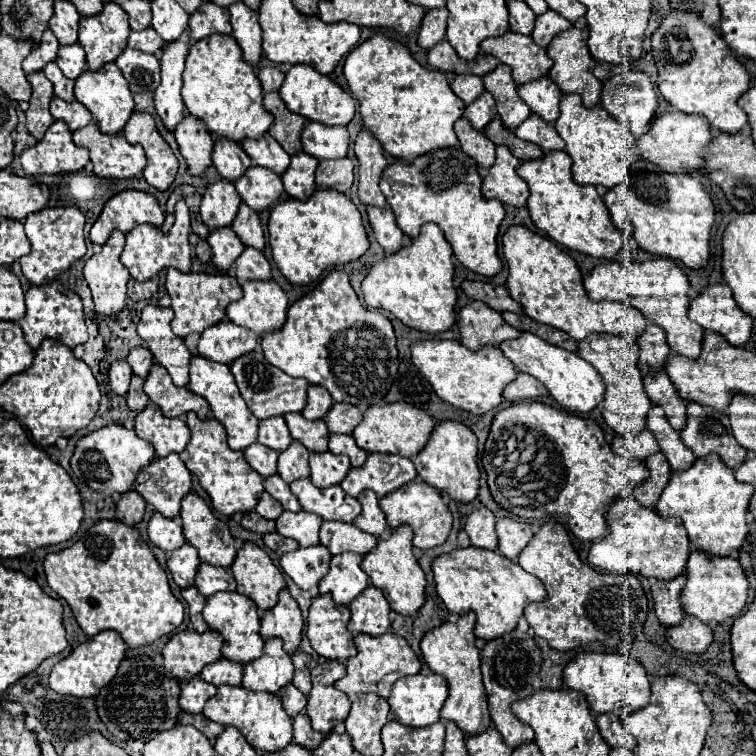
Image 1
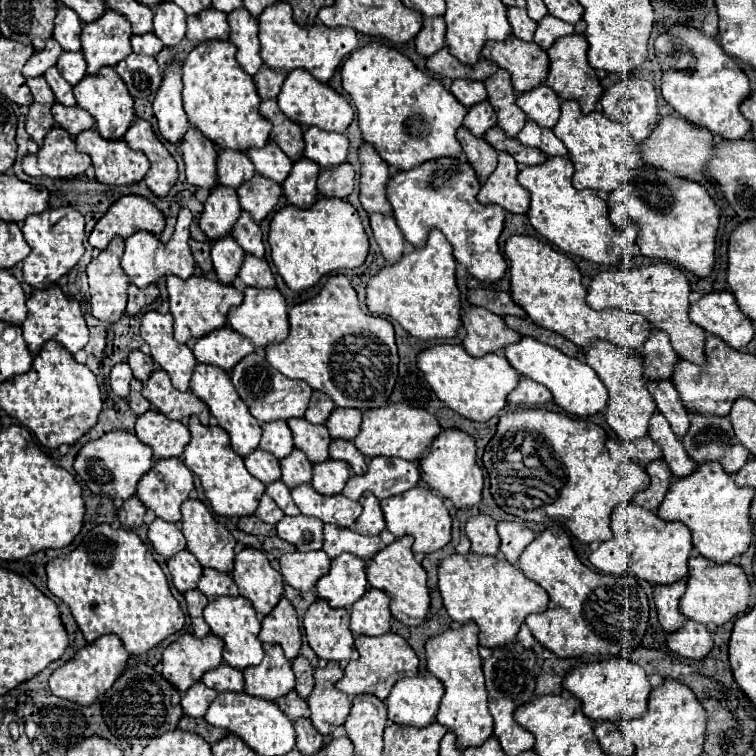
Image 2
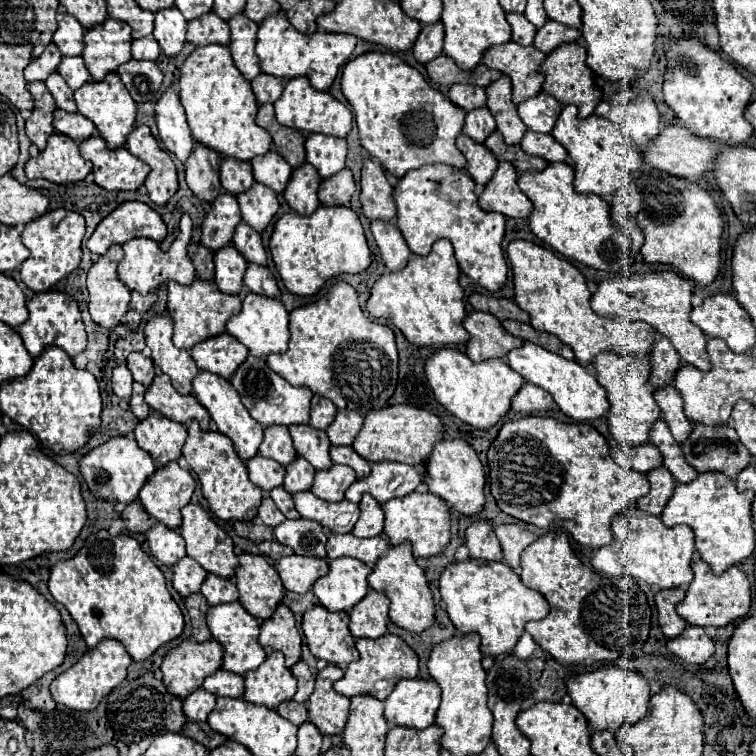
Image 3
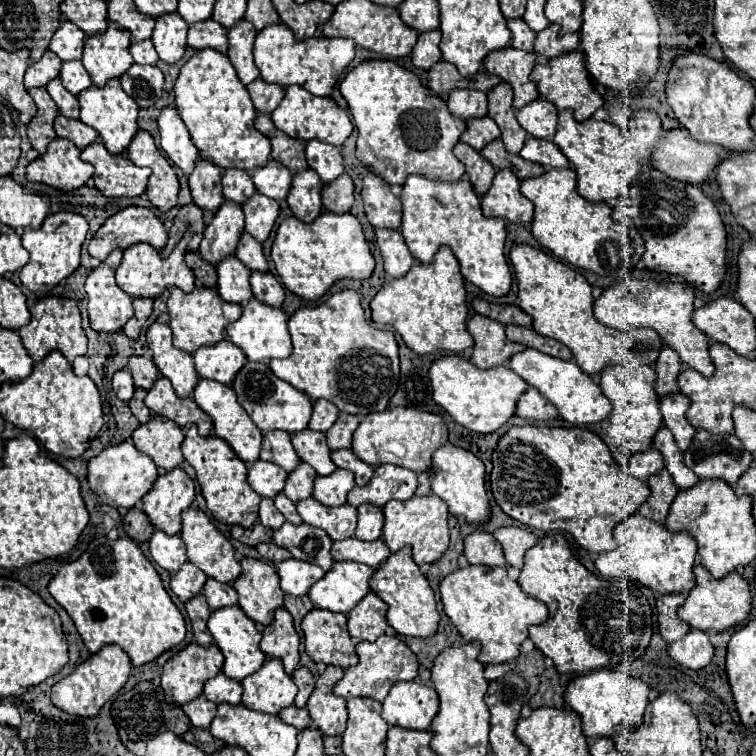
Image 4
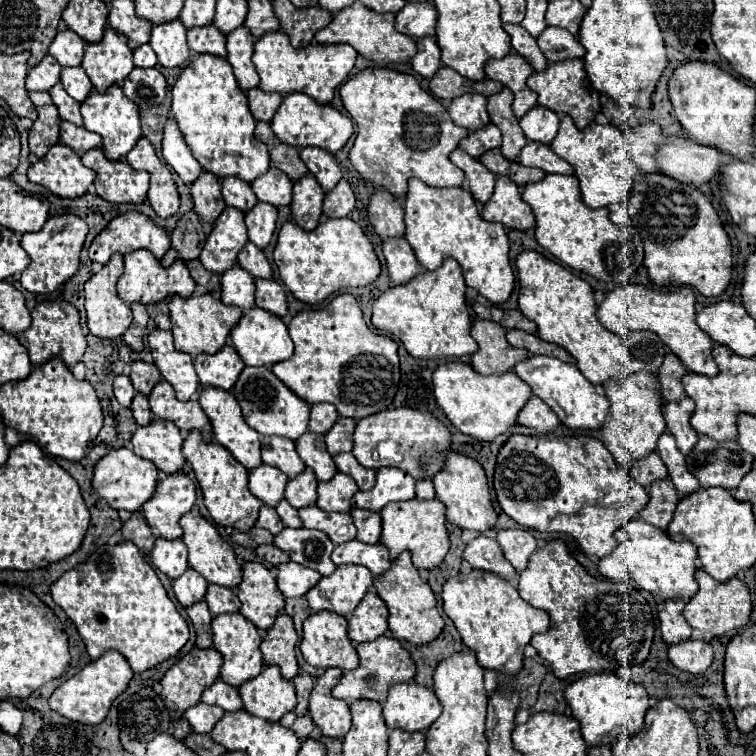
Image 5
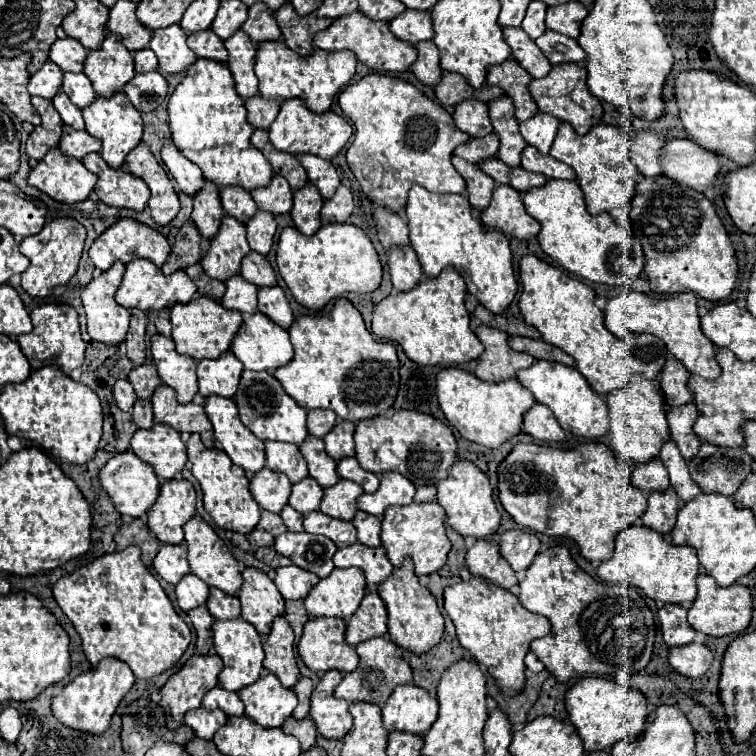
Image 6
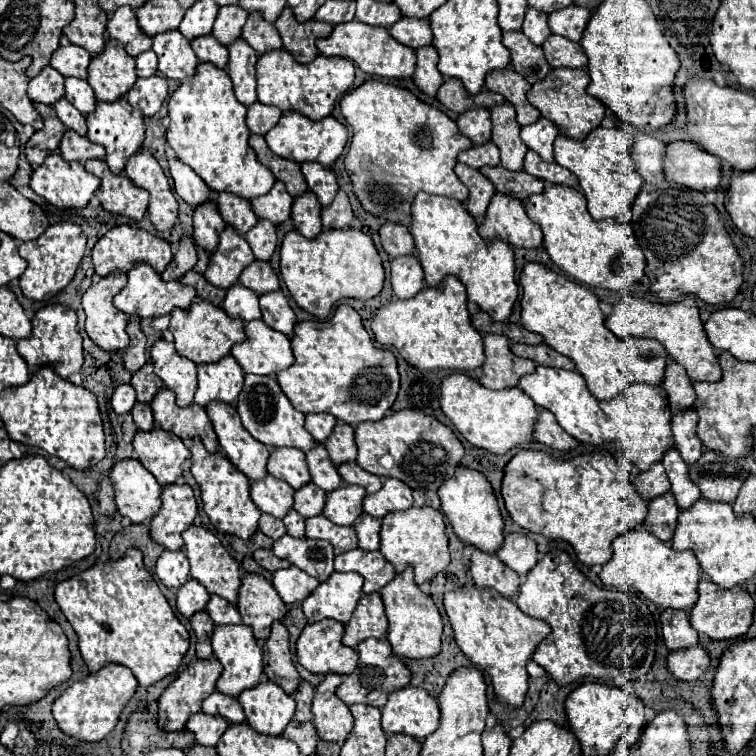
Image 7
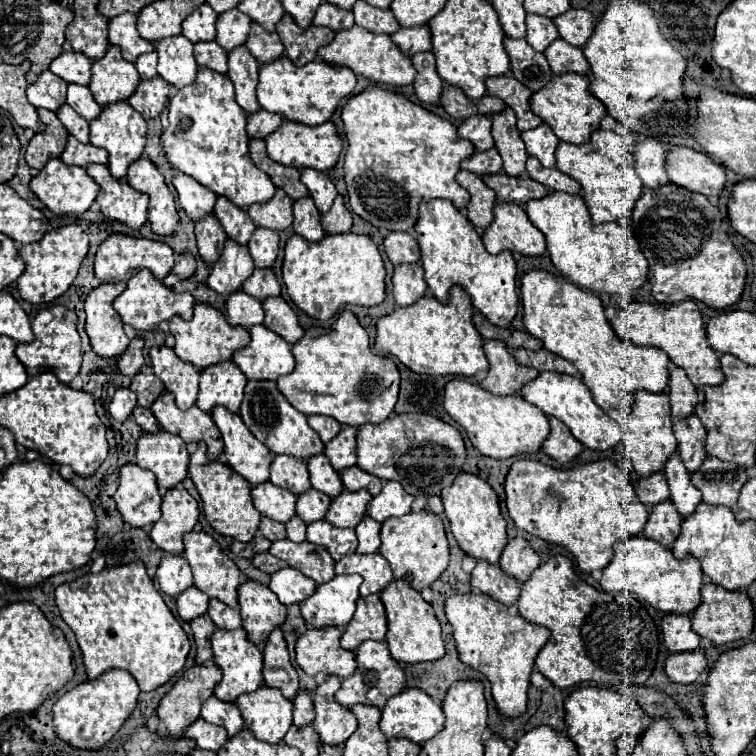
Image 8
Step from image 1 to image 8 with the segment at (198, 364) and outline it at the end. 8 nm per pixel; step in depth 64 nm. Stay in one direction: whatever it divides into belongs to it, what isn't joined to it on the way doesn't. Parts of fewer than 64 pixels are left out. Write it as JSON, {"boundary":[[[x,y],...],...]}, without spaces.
{"boundary":[[[220,406],[212,410],[212,420],[222,432],[224,462],[252,486],[266,482],[274,454],[258,442],[252,432],[248,432],[248,426],[238,414],[232,414]]]}

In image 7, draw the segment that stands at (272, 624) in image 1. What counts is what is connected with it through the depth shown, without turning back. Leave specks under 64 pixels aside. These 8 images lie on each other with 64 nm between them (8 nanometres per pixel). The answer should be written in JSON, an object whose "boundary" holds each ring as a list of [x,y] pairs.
{"boundary":[[[274,622],[272,634],[264,644],[264,674],[288,694],[294,694],[300,684],[300,676],[292,664],[288,630],[280,622]]]}

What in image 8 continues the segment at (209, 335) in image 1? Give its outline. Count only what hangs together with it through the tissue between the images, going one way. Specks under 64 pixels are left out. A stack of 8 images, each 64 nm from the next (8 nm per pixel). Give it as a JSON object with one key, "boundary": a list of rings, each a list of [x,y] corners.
{"boundary":[[[220,362],[210,366],[200,372],[200,392],[196,406],[206,414],[210,414],[214,406],[224,406],[238,414],[246,382],[248,380],[234,362]]]}

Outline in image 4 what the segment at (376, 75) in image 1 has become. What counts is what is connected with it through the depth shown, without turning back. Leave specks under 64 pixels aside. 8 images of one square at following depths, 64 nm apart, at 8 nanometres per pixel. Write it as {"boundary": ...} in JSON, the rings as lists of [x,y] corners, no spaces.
{"boundary":[[[370,60],[346,74],[344,82],[340,82],[340,92],[358,128],[356,158],[386,184],[404,186],[410,174],[442,182],[456,182],[464,176],[464,164],[456,160],[452,150],[466,124],[454,118],[446,102],[422,86],[416,74],[392,60]]]}

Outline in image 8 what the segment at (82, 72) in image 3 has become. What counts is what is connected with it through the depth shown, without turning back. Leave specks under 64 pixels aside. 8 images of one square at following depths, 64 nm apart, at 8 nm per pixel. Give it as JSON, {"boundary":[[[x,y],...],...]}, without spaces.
{"boundary":[[[70,84],[68,86],[68,104],[84,118],[84,120],[94,120],[102,108],[96,104],[92,92],[88,86],[80,86],[80,84]]]}

